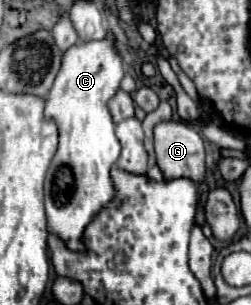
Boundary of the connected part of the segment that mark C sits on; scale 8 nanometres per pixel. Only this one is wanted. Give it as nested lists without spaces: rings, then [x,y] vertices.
[[[111,39],[73,45],[71,49],[67,49],[63,53],[61,69],[57,73],[57,79],[51,87],[47,103],[45,103],[45,117],[53,119],[59,127],[59,149],[51,161],[51,169],[47,171],[47,177],[45,177],[47,229],[49,229],[49,233],[57,235],[71,251],[85,251],[83,233],[85,233],[87,225],[117,195],[109,171],[115,165],[115,161],[119,159],[121,145],[115,137],[115,123],[109,115],[107,101],[119,91],[119,83],[121,83],[123,75],[125,75],[123,59]]]

